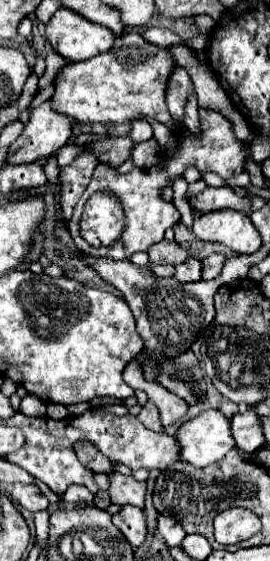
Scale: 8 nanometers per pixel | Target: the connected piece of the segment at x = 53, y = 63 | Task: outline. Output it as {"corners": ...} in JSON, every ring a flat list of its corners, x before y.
{"corners":[[50,50,46,56,44,56,44,60,46,60,46,72,44,72,44,76,42,76,42,86,40,86,40,90,42,88,46,88,50,82,52,82,52,78,56,76,56,72,60,70,60,68,64,68,64,64,68,64,68,60,64,60,64,56,60,56,56,50]]}

